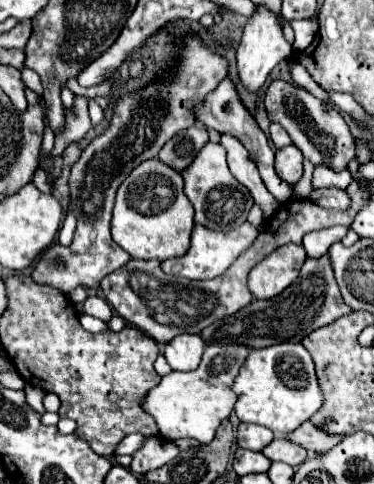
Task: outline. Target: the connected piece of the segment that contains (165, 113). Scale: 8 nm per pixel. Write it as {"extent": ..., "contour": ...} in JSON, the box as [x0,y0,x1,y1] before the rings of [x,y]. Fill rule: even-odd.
{"extent":[30,37,226,293],"contour":[[[184,37],[184,51],[180,61],[176,63],[172,77],[152,83],[144,91],[122,95],[118,99],[110,127],[82,151],[80,159],[70,169],[70,209],[78,221],[74,239],[68,247],[54,243],[42,253],[30,275],[34,281],[54,285],[62,293],[72,291],[78,285],[96,291],[106,275],[120,269],[122,265],[126,265],[126,261],[132,259],[126,251],[118,249],[114,241],[110,241],[110,213],[114,209],[118,185],[138,163],[154,159],[162,145],[170,137],[174,137],[174,133],[180,133],[182,129],[196,123],[194,105],[198,105],[198,101],[206,97],[206,93],[212,93],[226,77],[226,73],[226,59],[206,49],[198,37]],[[56,257],[64,259],[64,267],[56,267],[52,263]]]}

